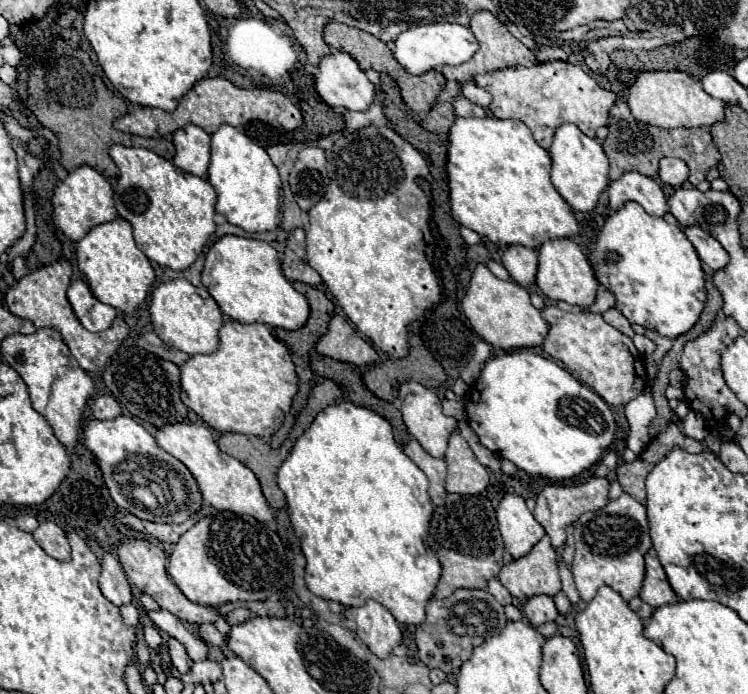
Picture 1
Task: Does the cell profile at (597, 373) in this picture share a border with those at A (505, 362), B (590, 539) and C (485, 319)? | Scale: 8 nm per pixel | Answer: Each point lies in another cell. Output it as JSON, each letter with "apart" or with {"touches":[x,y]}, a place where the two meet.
{"A":{"touches":[576,377]},"B":"apart","C":{"touches":[547,330]}}

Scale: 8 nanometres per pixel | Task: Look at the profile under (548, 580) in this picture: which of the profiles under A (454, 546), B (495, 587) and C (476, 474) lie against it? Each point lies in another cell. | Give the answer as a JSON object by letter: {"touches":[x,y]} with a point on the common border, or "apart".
{"A":{"touches":[501,568]},"B":{"touches":[505,588]},"C":"apart"}

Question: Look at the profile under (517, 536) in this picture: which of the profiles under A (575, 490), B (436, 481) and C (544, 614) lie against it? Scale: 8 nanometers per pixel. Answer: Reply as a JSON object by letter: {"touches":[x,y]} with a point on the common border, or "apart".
{"A":{"touches":[539,523]},"B":"apart","C":"apart"}

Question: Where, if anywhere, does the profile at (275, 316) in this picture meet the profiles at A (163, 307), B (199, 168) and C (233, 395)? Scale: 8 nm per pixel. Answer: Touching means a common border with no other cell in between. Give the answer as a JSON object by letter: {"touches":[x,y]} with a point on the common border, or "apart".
{"A":{"touches":[214,299]},"B":"apart","C":{"touches":[249,322]}}

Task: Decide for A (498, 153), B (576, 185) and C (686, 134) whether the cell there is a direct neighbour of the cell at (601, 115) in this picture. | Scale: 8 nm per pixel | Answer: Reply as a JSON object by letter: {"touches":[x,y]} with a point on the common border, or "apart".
{"A":{"touches":[525,125]},"B":{"touches":[576,126]},"C":{"touches":[609,110]}}

